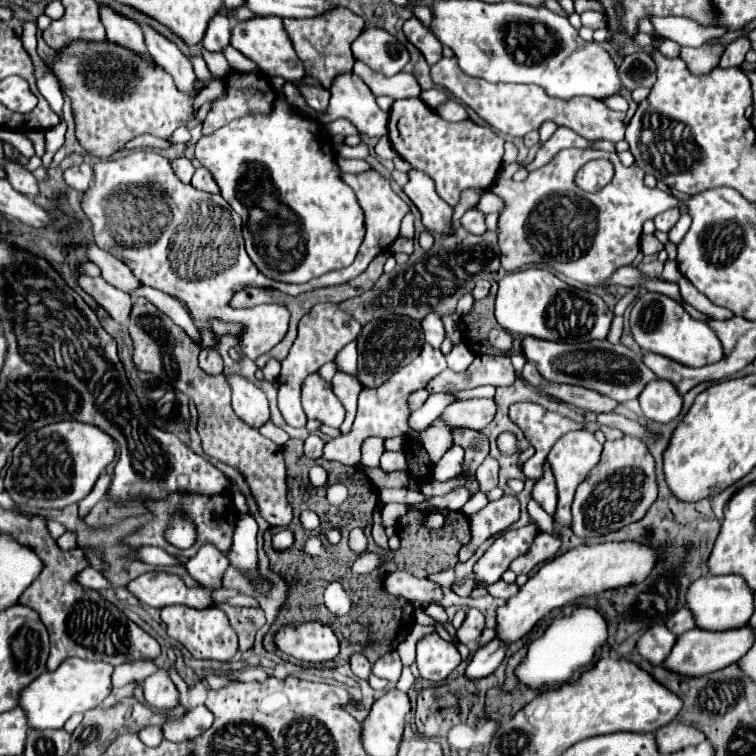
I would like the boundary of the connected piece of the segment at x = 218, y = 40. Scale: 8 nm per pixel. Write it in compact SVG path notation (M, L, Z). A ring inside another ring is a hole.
M215 15L211 21L209 21L209 27L205 31L205 37L203 37L203 47L209 49L209 51L221 51L225 45L229 45L229 21L227 17L223 15Z

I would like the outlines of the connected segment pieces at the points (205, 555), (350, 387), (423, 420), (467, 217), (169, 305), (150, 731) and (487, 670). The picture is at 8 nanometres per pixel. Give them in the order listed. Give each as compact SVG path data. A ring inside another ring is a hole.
M203 545L199 553L185 563L185 567L189 575L195 581L199 581L203 587L209 587L211 591L219 591L223 585L223 575L229 567L229 561L213 545Z
M343 371L335 373L335 377L333 377L333 391L341 399L343 407L347 409L347 417L343 421L341 433L347 433L351 429L351 423L353 423L355 411L357 411L357 397L359 397L361 389L363 389L361 383L353 375L347 375Z
M449 393L431 394L421 408L411 413L408 422L418 423L418 428L424 430L454 401L455 397Z
M469 207L467 209L467 213L461 217L461 221L465 221L463 223L463 227L469 231L469 233L475 233L475 235L481 235L481 233L485 233L485 215L481 213L481 211L477 211L475 207Z
M141 287L141 289L133 291L131 297L145 297L145 299L149 299L149 301L157 303L157 307L161 307L161 311L163 311L165 315L169 315L179 327L185 327L185 331L189 333L189 337L199 339L199 331L197 331L197 327L193 325L193 319L189 317L189 313L185 311L185 307L183 307L177 299L173 299L171 295L167 295L167 293L163 293L163 291L157 291L157 289L153 289L153 287L145 287L145 289Z
M155 725L141 729L141 731L139 731L139 737L141 737L141 741L143 741L145 745L149 745L149 747L157 747L157 745L163 741L161 727L155 727Z
M499 639L489 641L487 645L483 645L481 649L477 649L473 653L473 657L465 669L465 677L473 679L473 681L489 677L501 665L503 657L505 657L505 645ZM475 671L479 671L479 675Z

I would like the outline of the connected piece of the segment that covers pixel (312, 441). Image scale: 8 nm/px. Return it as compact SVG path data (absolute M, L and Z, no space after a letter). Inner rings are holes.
M309 435L305 439L305 457L319 459L323 455L323 445L325 445L325 441L319 435Z

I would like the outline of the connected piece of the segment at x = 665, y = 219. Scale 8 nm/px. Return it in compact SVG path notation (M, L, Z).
M669 209L669 211L661 213L661 215L657 215L653 221L655 221L655 227L659 231L665 231L667 233L677 223L677 219L679 219L679 209Z

